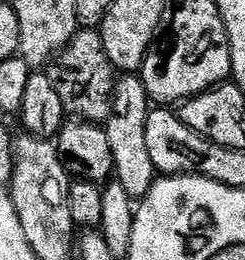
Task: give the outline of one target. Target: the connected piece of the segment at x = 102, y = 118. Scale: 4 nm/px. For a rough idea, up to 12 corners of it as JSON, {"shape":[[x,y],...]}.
{"shape":[[79,31],[45,71],[68,117],[111,117],[117,69]]}

